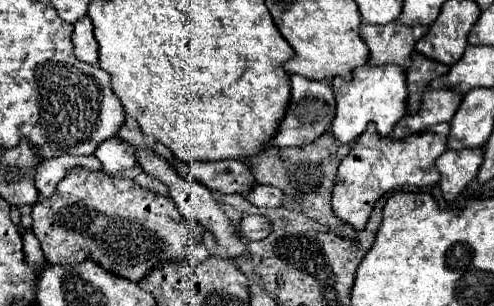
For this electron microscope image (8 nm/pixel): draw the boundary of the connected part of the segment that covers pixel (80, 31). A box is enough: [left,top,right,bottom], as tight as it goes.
[72,16,98,64]

